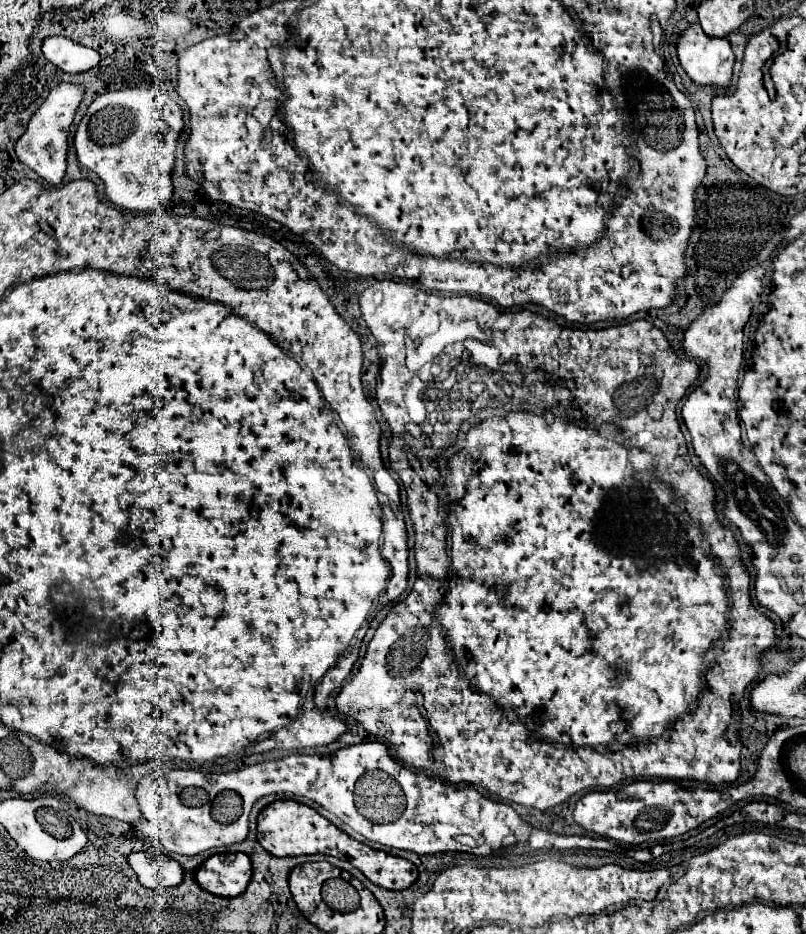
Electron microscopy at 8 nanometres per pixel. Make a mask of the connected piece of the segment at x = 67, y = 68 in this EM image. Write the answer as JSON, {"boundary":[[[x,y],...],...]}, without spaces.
{"boundary":[[[47,37],[43,55],[65,73],[85,73],[99,63],[99,53],[95,49],[79,45],[69,37]]]}

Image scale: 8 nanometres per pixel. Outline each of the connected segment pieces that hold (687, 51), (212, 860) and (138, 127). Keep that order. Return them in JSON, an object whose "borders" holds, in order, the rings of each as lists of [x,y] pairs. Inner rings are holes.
{"borders":[[[[691,25],[677,41],[677,57],[693,83],[729,87],[735,63],[729,39],[711,39],[699,25]]],[[[219,853],[209,857],[195,873],[197,883],[219,897],[237,897],[249,885],[253,867],[245,853]]],[[[123,89],[99,95],[87,109],[75,133],[75,151],[83,167],[91,169],[105,183],[105,193],[111,203],[129,211],[155,211],[169,203],[173,195],[171,167],[175,161],[177,137],[183,129],[181,107],[157,89]]]]}

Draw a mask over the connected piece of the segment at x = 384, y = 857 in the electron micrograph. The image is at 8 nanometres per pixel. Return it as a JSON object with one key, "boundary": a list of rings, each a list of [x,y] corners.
{"boundary":[[[275,801],[267,805],[257,819],[257,841],[265,851],[269,851],[275,857],[323,853],[345,859],[353,867],[357,867],[373,885],[379,885],[383,889],[407,889],[417,879],[417,867],[411,861],[389,855],[385,851],[371,849],[369,845],[355,841],[353,837],[337,829],[333,823],[329,823],[325,817],[321,817],[315,809],[297,801]]]}

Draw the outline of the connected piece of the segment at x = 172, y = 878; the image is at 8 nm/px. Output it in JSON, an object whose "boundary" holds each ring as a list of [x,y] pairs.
{"boundary":[[[139,851],[139,853],[131,853],[127,861],[137,873],[143,887],[167,889],[167,887],[177,887],[183,883],[183,867],[175,859]]]}

